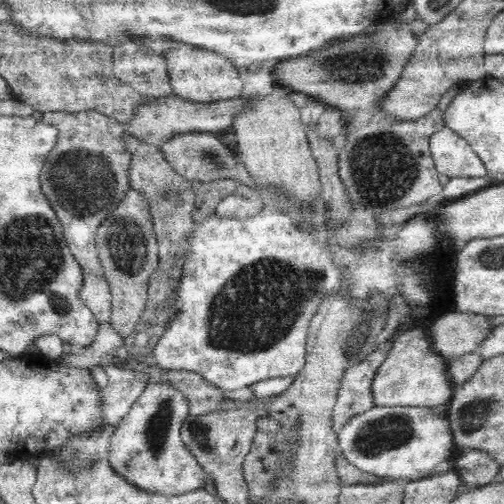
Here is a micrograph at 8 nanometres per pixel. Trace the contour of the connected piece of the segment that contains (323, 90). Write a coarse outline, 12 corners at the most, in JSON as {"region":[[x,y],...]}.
{"region":[[410,23],[282,59],[296,98],[377,110],[419,40]]}

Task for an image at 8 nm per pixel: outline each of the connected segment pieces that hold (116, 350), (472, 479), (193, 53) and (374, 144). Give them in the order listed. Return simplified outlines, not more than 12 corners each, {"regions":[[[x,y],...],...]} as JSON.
{"regions":[[[109,322],[99,324],[96,339],[82,354],[63,354],[56,361],[89,369],[124,350]],[[465,450],[454,464],[463,489],[494,483],[490,453]],[[169,39],[175,96],[220,102],[244,96],[222,55]],[[376,111],[339,151],[351,202],[377,216],[443,186],[418,120]]]}

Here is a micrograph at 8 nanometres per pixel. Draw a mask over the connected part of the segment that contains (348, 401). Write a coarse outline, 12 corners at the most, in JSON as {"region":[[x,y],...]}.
{"region":[[403,320],[386,343],[346,368],[333,408],[337,435],[350,418],[374,407],[373,378],[394,340]]}

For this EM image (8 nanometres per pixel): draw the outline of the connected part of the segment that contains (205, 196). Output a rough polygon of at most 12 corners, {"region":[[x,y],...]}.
{"region":[[236,179],[191,182],[194,223],[205,224],[218,204],[237,194],[254,197]]}

